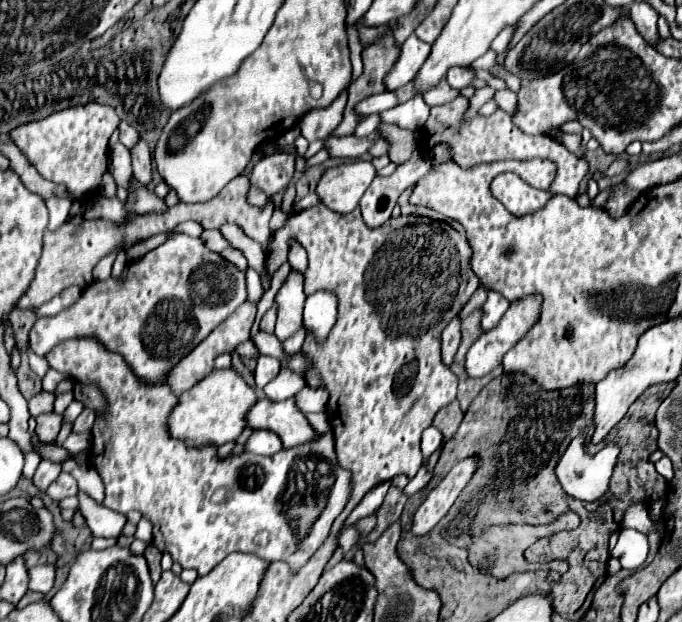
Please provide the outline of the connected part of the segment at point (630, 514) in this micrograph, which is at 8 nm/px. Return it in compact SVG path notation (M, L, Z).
M632 504L626 508L624 518L622 518L622 528L634 528L640 532L650 532L654 526L654 522L648 516L648 510L644 504Z

